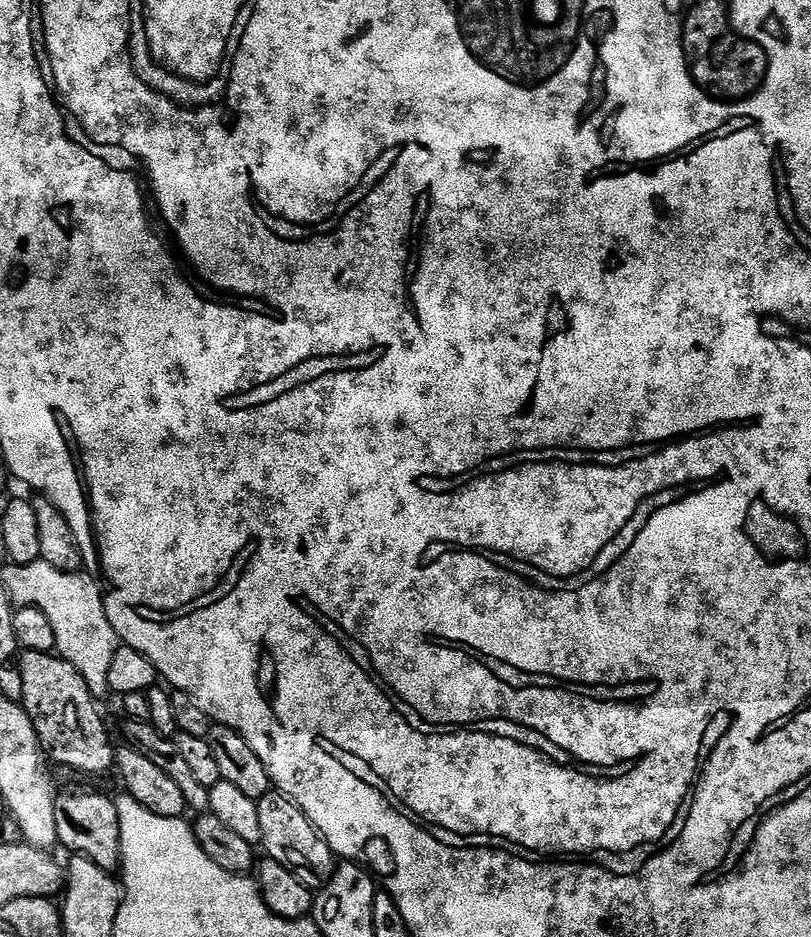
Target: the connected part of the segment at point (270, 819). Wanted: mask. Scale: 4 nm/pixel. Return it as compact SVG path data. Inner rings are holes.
M269 791L258 802L258 823L262 826L262 848L267 859L278 862L310 889L319 890L327 884L334 871L334 853L316 827L306 818L297 804L279 792Z

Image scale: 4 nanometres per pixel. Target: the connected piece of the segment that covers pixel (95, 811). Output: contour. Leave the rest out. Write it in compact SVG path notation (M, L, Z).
M64 792L54 799L56 839L69 848L69 853L90 858L102 870L115 873L121 867L120 827L113 797L100 792Z

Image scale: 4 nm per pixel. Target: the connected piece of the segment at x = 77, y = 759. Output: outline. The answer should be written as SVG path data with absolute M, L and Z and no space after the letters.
M21 651L18 656L22 674L22 703L34 730L40 739L41 749L47 759L64 768L73 768L76 772L85 772L88 776L100 776L103 772L111 773L114 768L114 743L108 737L108 728L104 725L104 716L100 713L97 697L86 686L82 674L74 670L59 654L51 652Z

